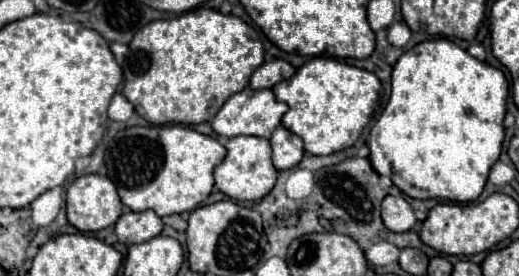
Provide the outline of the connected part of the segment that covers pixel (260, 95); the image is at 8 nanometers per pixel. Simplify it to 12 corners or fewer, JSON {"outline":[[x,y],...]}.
{"outline":[[272,90],[230,96],[210,120],[218,136],[260,136],[288,106]]}

